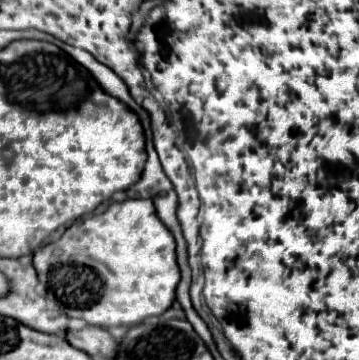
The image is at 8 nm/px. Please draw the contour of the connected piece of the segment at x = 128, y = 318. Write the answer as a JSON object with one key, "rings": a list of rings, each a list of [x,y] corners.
{"rings":[[[125,200],[113,202],[103,214],[93,214],[65,230],[65,234],[51,244],[45,244],[35,252],[33,266],[43,284],[45,298],[53,308],[61,310],[71,318],[83,318],[93,326],[135,326],[145,318],[161,316],[175,302],[177,282],[181,272],[177,270],[173,234],[157,218],[151,200]]]}

